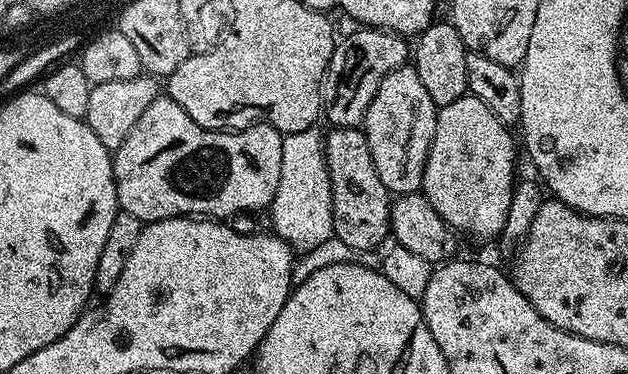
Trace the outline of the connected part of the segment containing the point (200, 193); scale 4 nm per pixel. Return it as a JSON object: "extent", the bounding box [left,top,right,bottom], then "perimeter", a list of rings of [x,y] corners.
{"extent":[113,95,283,223],"perimeter":[[[160,95],[140,115],[136,127],[128,131],[128,139],[113,150],[114,182],[119,210],[136,215],[143,223],[163,221],[173,217],[199,219],[230,219],[237,213],[250,213],[253,209],[269,210],[280,184],[281,145],[283,134],[265,123],[238,129],[235,133],[200,127],[168,95]]]}

